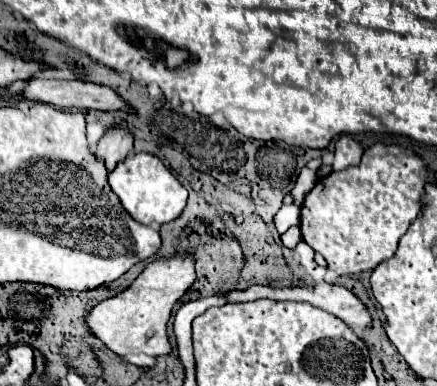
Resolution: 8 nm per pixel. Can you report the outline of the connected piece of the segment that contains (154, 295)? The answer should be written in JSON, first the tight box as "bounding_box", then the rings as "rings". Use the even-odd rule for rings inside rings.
{"bounding_box":[86,256,194,356],"rings":[[[174,256],[168,260],[156,260],[146,266],[146,270],[118,296],[102,300],[90,310],[86,322],[96,338],[118,356],[128,354],[148,354],[162,356],[172,352],[170,338],[166,334],[166,322],[170,318],[172,306],[182,298],[186,288],[194,282],[194,262],[192,256]]]}

